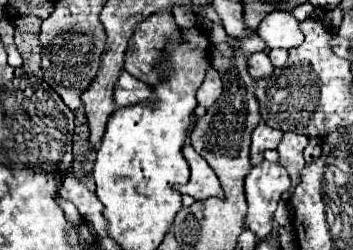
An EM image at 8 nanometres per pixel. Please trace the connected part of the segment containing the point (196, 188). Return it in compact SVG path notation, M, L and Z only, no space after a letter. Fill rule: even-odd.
M184 145L182 153L190 165L192 175L186 185L178 185L178 191L192 195L196 201L206 197L222 197L220 181L212 171L212 167L206 163L206 159L198 151L194 151L192 145Z

